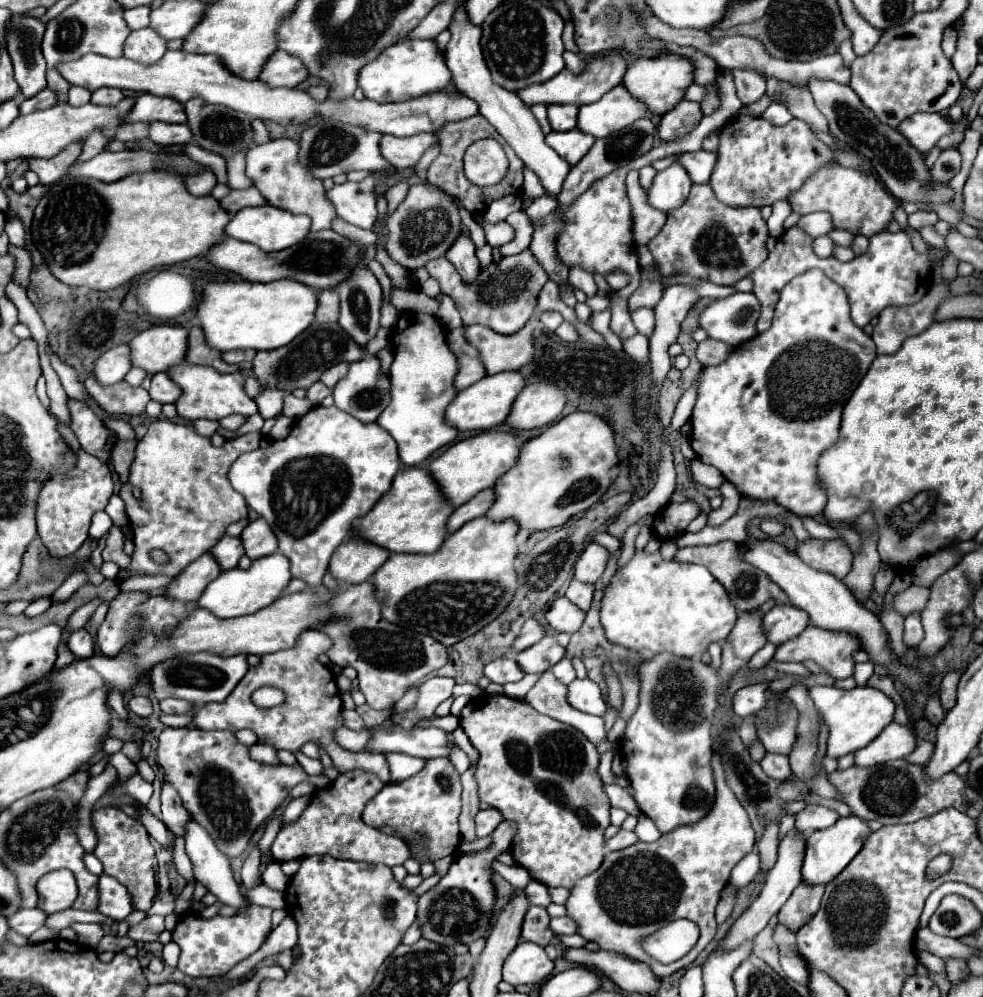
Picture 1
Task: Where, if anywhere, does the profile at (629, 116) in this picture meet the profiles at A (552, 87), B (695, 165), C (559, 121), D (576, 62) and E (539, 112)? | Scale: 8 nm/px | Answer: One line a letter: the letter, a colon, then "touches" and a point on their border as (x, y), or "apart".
A: touches (602, 96)
B: apart
C: touches (576, 116)
D: apart
E: apart

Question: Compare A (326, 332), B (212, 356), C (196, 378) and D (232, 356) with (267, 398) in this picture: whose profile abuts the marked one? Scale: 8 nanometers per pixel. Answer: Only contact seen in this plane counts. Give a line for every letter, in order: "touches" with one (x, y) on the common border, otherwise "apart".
A: touches (277, 388)
B: apart
C: touches (256, 405)
D: apart

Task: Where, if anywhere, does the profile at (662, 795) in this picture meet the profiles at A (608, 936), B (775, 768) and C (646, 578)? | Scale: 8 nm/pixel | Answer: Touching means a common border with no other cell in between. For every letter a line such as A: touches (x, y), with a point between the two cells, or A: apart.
A: touches (712, 800)
B: apart
C: touches (677, 655)

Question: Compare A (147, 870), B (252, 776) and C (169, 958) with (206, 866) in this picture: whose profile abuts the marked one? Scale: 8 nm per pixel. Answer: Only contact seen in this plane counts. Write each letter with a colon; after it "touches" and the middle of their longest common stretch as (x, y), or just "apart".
A: apart
B: touches (211, 837)
C: apart

